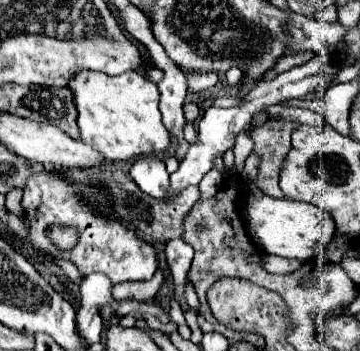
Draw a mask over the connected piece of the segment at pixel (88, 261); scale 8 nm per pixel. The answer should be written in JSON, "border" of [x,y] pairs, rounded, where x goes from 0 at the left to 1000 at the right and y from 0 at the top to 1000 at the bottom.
{"border":[[[108,464],[92,470],[92,487],[86,487],[81,510],[75,510],[75,533],[69,533],[69,550],[64,550],[64,595],[75,607],[69,624],[64,624],[64,635],[69,635],[75,658],[81,658],[81,675],[86,675],[92,704],[97,709],[125,709],[142,726],[153,726],[153,721],[142,709],[142,681],[131,670],[119,670],[119,647],[136,641],[136,635],[153,635],[153,641],[169,641],[169,647],[203,647],[203,652],[214,652],[214,698],[203,709],[181,709],[181,715],[164,709],[164,738],[192,738],[197,749],[208,749],[231,789],[247,783],[253,772],[281,772],[281,778],[297,778],[314,806],[342,806],[342,801],[414,801],[431,783],[431,772],[442,766],[436,726],[431,726],[431,709],[425,709],[419,692],[408,692],[392,675],[381,675],[369,658],[358,658],[331,630],[292,624],[292,618],[269,613],[264,601],[253,601],[231,578],[231,567],[219,561],[219,544],[208,538],[208,527],[186,521],[181,510],[158,504],[153,493],[125,487]]]}

